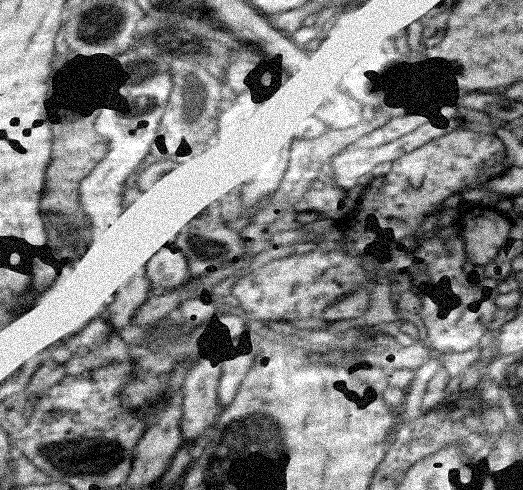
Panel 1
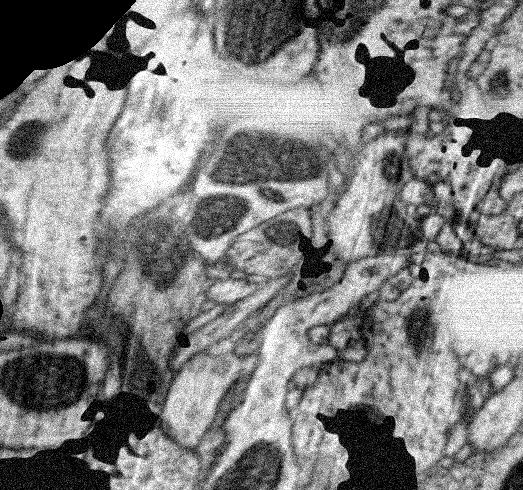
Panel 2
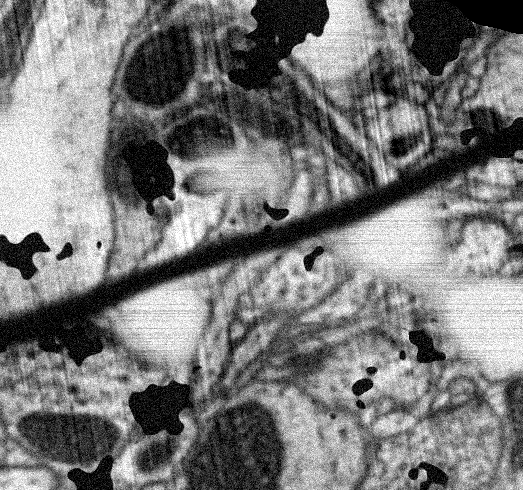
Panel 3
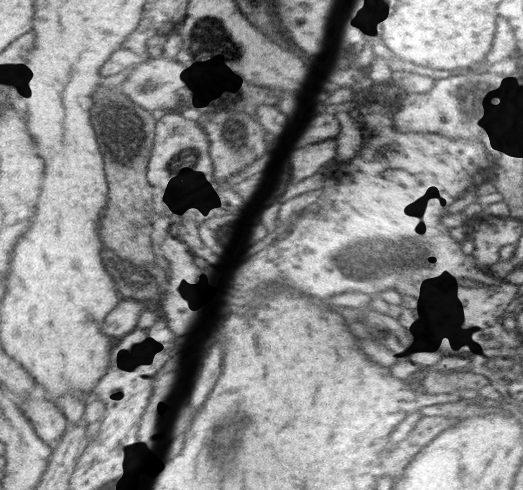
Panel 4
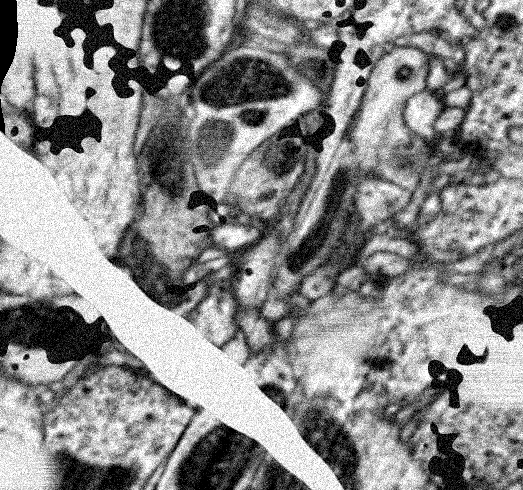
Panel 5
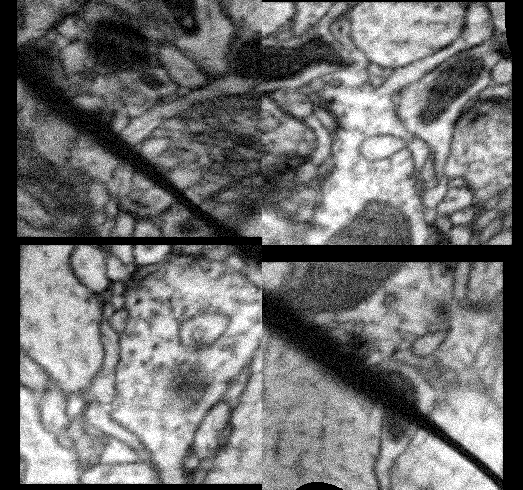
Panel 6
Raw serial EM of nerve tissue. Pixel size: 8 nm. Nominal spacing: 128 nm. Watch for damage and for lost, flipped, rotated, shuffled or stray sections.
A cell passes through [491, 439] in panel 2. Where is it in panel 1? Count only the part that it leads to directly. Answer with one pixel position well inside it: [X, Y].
[522, 331]

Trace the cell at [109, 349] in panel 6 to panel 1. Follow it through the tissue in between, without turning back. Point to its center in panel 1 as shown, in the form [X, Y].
[82, 434]

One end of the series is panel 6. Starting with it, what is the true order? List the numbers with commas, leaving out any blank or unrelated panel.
6, 4, 1, 3, 5, 2

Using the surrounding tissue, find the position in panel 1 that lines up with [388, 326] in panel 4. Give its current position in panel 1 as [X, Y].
[388, 337]

